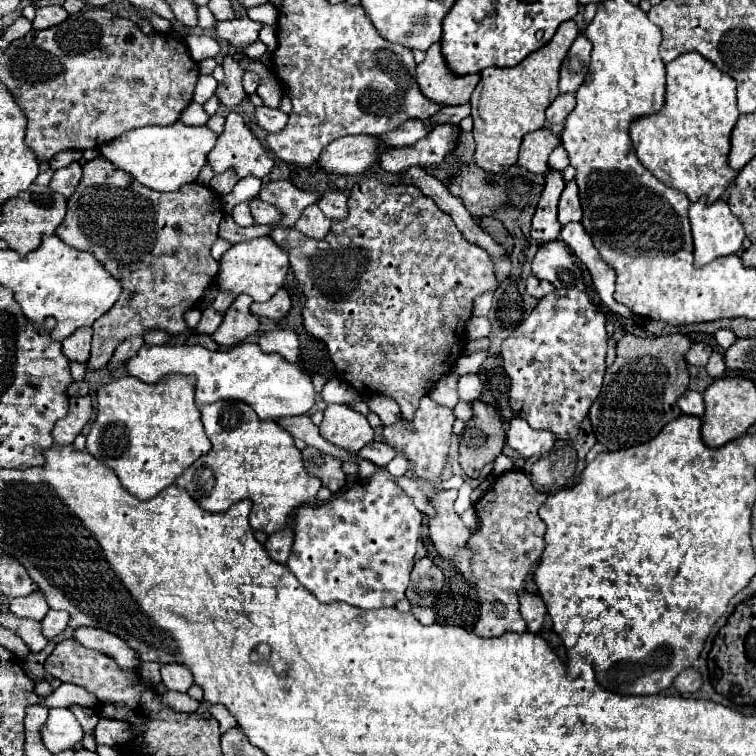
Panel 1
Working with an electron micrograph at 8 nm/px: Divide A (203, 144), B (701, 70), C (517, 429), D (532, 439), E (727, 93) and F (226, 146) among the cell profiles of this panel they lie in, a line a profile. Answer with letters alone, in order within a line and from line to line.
A
B E
C D
F

